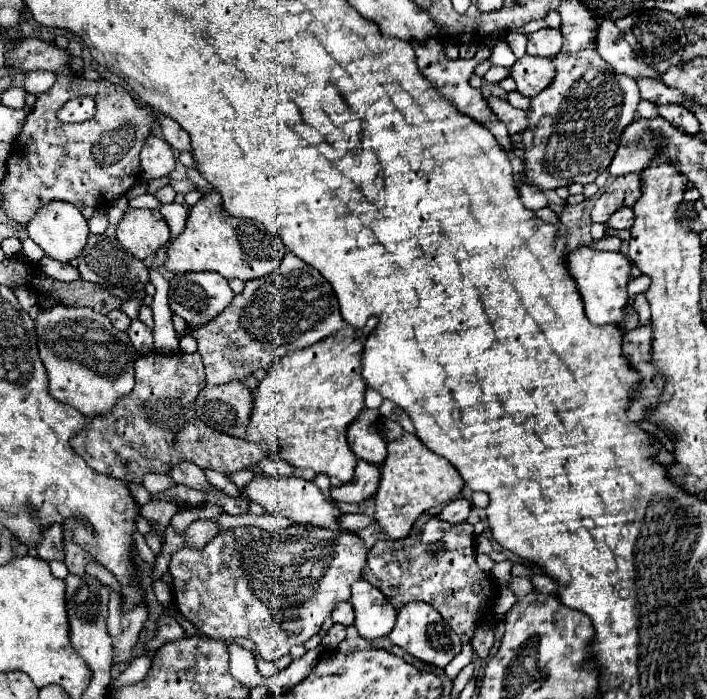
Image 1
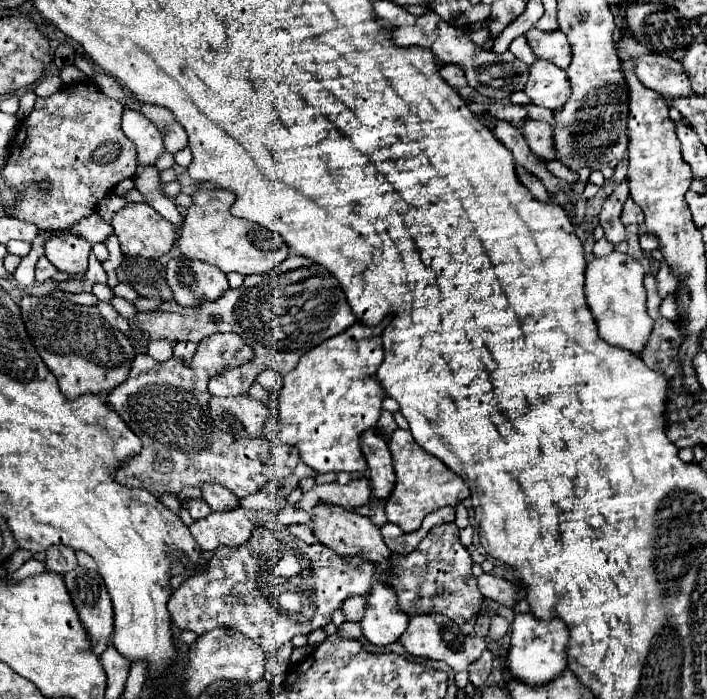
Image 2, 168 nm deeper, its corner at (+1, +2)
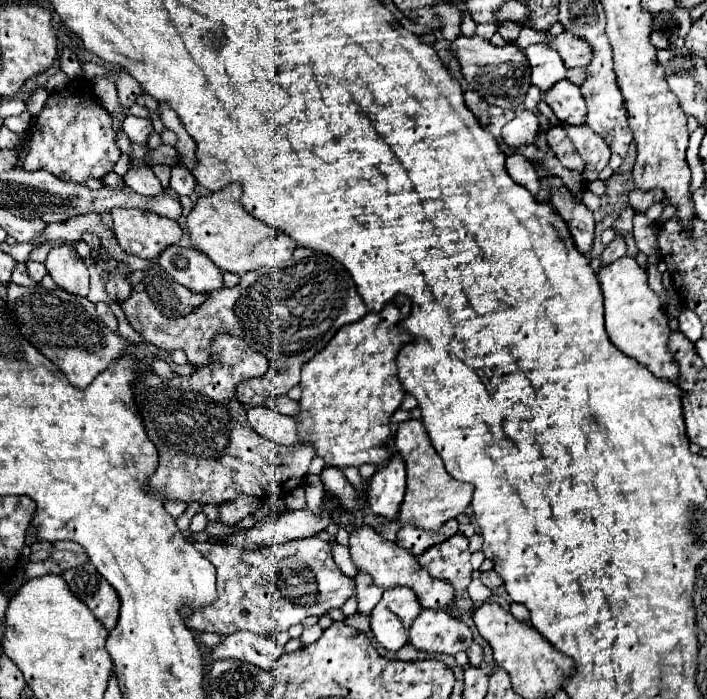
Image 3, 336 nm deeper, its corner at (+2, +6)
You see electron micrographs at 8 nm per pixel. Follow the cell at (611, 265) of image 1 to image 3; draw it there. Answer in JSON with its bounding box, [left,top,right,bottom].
[597,256,679,382]

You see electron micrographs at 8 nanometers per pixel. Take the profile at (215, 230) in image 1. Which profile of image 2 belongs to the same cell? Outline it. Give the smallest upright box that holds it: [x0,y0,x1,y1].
[178,188,288,274]

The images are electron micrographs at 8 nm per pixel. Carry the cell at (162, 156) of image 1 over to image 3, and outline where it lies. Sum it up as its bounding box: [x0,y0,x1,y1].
[123,116,153,148]

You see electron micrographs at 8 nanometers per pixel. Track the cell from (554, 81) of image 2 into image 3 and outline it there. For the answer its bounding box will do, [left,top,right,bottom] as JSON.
[543,78,585,124]

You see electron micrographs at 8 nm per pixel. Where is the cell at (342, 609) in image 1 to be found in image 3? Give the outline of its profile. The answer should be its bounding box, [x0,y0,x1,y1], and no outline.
[355,572,383,614]

